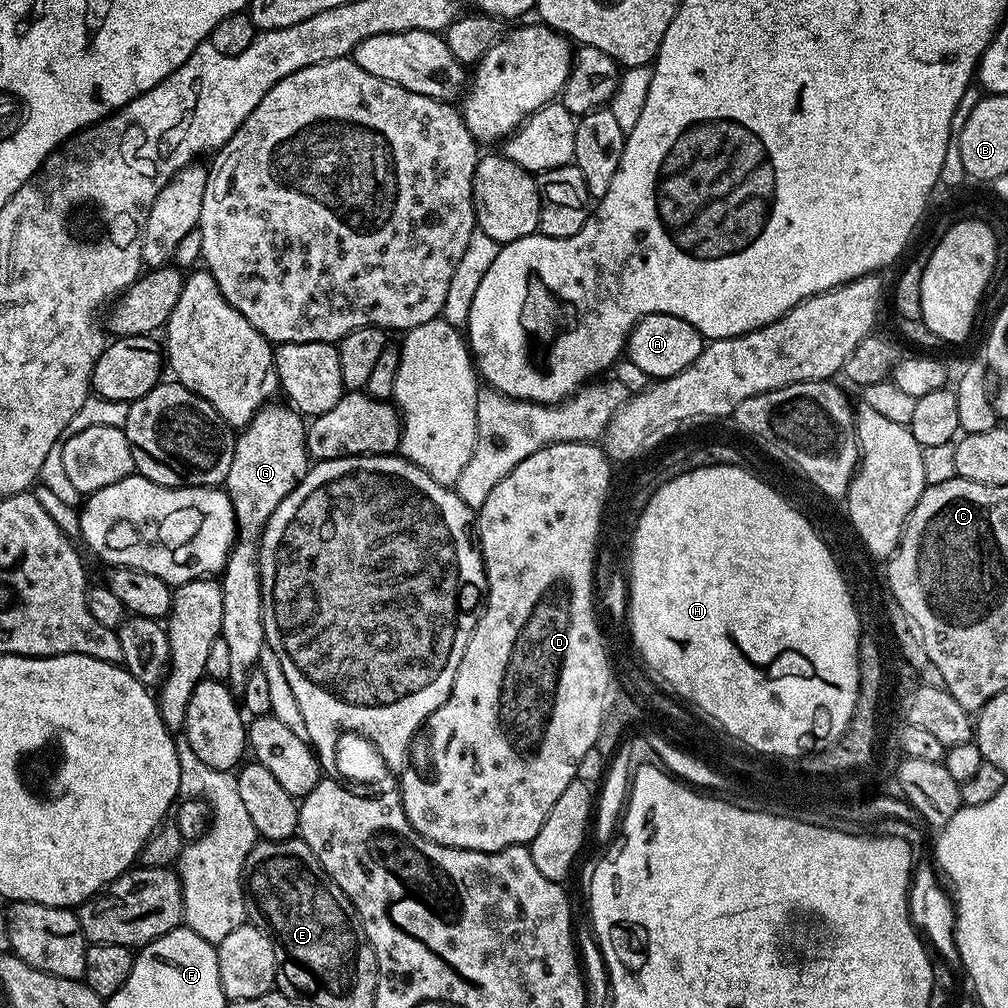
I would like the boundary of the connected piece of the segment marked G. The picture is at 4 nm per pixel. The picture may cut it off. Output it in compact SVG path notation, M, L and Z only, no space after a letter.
M269 402L258 409L252 421L237 435L234 462L230 462L226 481L226 491L236 515L237 537L219 581L222 590L220 639L226 642L230 657L227 683L236 690L243 689L252 669L259 665L260 655L266 647L260 585L260 536L270 514L278 510L278 502L282 502L282 498L298 486L310 467L305 417L287 403L276 403Z

